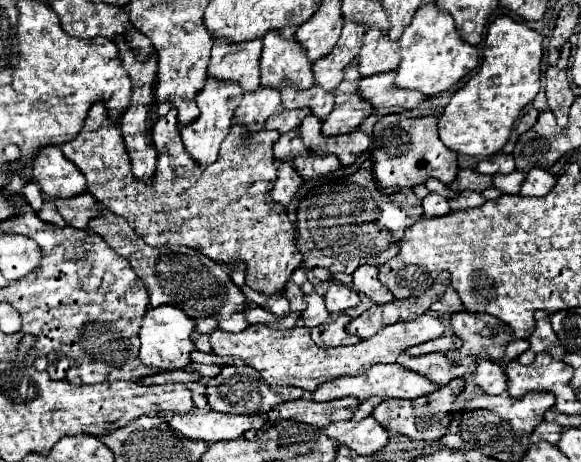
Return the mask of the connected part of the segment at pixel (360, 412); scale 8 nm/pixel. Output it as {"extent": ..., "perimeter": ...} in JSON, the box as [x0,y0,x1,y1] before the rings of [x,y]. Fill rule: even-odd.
{"extent":[354,398,380,420],"perimeter":[[[368,398],[368,400],[362,400],[356,414],[354,414],[354,420],[362,420],[366,416],[370,416],[370,410],[376,406],[376,402],[380,402],[378,398]]]}

